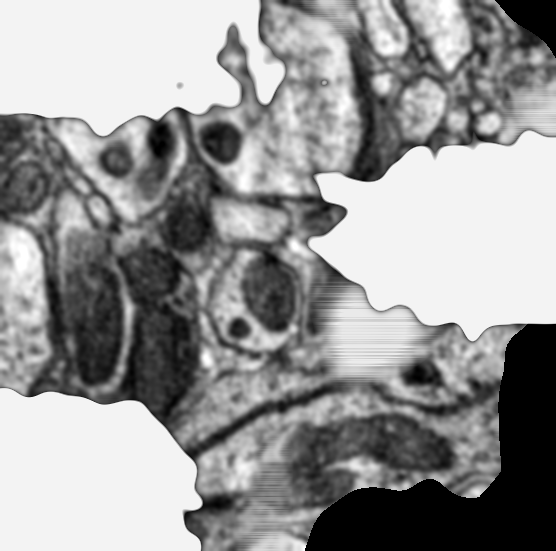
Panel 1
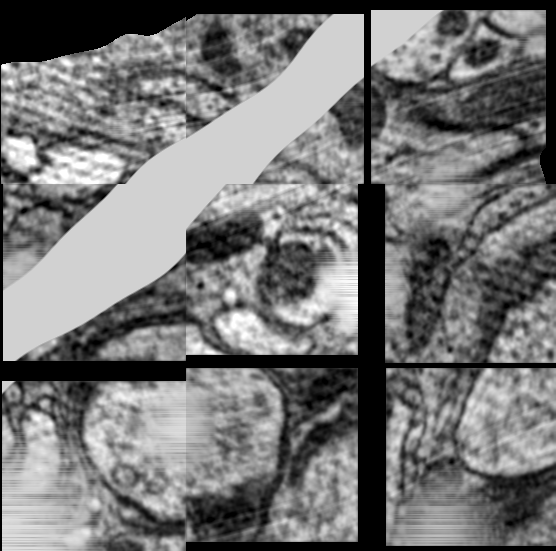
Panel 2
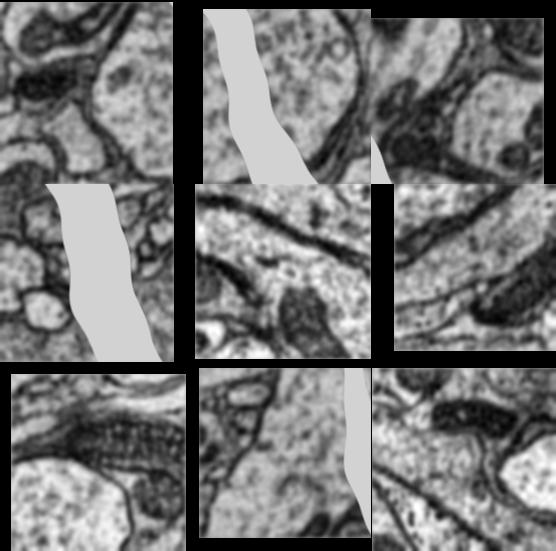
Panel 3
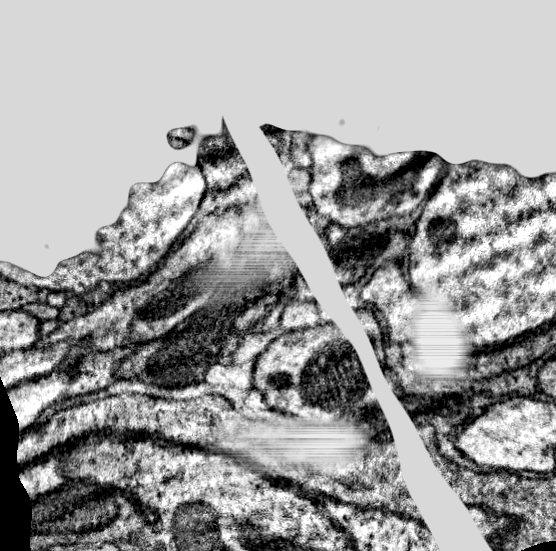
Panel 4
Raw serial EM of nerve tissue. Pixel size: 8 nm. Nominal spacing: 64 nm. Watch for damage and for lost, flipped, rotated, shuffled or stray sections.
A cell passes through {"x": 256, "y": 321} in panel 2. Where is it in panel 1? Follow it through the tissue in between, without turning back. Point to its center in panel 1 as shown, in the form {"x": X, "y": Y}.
{"x": 231, "y": 219}

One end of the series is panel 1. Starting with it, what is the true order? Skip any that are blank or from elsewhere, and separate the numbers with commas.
1, 4, 3, 2

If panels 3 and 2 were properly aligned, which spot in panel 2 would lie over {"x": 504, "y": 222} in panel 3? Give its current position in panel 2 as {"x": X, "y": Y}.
{"x": 477, "y": 313}

